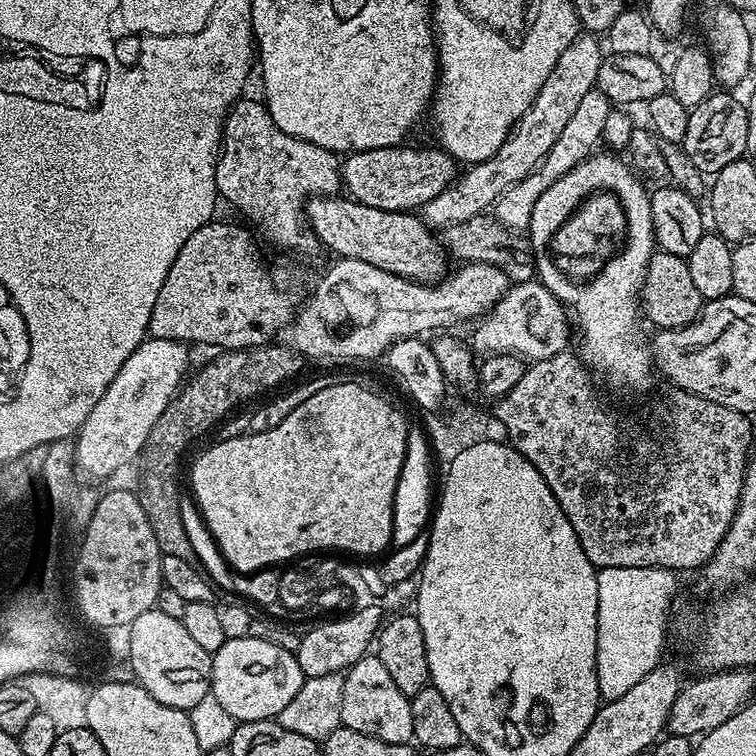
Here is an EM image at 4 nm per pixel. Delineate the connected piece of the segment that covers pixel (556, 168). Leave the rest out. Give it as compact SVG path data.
M596 87L590 90L590 94L586 94L582 98L581 104L574 109L574 115L566 121L562 134L554 141L554 146L550 146L550 154L546 154L546 158L542 158L539 166L530 170L530 174L526 174L526 178L522 178L522 182L514 182L514 186L510 186L510 190L506 190L496 199L494 217L498 223L509 230L524 230L529 227L531 211L534 210L534 204L538 198L550 186L553 186L554 182L565 177L570 170L574 170L579 163L597 151L602 142L606 117L611 109L609 99Z

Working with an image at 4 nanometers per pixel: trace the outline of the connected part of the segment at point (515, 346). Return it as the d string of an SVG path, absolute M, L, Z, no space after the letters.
M533 278L528 281L513 283L509 287L508 293L489 310L487 316L475 325L475 327L477 326L476 333L473 334L472 340L470 339L470 344L480 354L513 352L515 356L519 356L525 362L545 360L569 347L568 322L570 326L569 313L560 303L560 300L539 279Z

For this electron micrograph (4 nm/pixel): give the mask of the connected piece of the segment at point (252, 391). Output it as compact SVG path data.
M269 342L257 348L224 350L216 354L196 377L193 375L166 406L162 418L158 418L150 430L150 438L144 443L144 485L138 488L142 510L146 510L150 530L154 530L154 538L158 538L163 555L182 558L182 562L195 565L201 563L180 513L180 488L176 485L180 480L180 455L187 450L188 443L206 435L224 415L235 413L243 400L252 400L298 375L304 364L305 357L280 342Z

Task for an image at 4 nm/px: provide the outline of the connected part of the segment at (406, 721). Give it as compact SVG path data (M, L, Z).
M379 655L363 656L353 668L343 673L342 714L343 727L358 730L358 734L370 734L382 742L406 744L412 740L414 718L410 718L412 701L390 678L386 666L382 666Z

